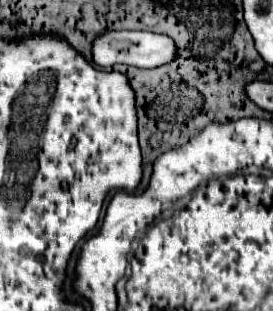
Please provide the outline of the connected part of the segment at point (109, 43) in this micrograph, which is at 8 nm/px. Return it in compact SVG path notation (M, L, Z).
M106 32L94 40L92 48L92 60L94 64L108 68L112 64L130 64L136 68L158 68L164 64L170 64L178 58L178 46L176 42L166 34L154 34L154 32Z

